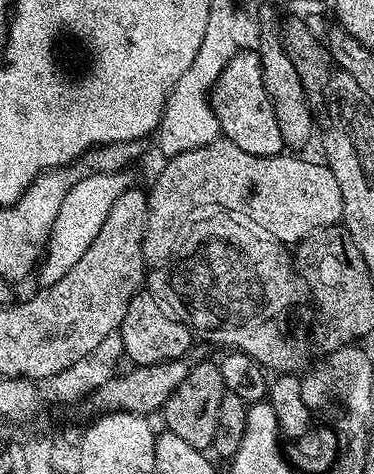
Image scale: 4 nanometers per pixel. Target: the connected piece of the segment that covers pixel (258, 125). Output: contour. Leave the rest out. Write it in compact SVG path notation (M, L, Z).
M240 48L233 59L229 59L225 71L221 71L217 83L211 88L211 106L217 115L220 134L237 143L241 151L262 157L278 157L284 152L281 131L277 131L275 108L265 91L261 59L254 48Z

